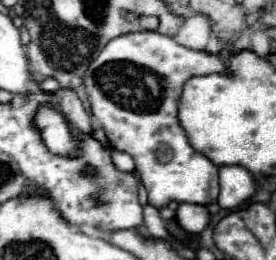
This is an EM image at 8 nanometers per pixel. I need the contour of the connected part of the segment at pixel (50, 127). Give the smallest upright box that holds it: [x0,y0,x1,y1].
[36,106,78,156]

